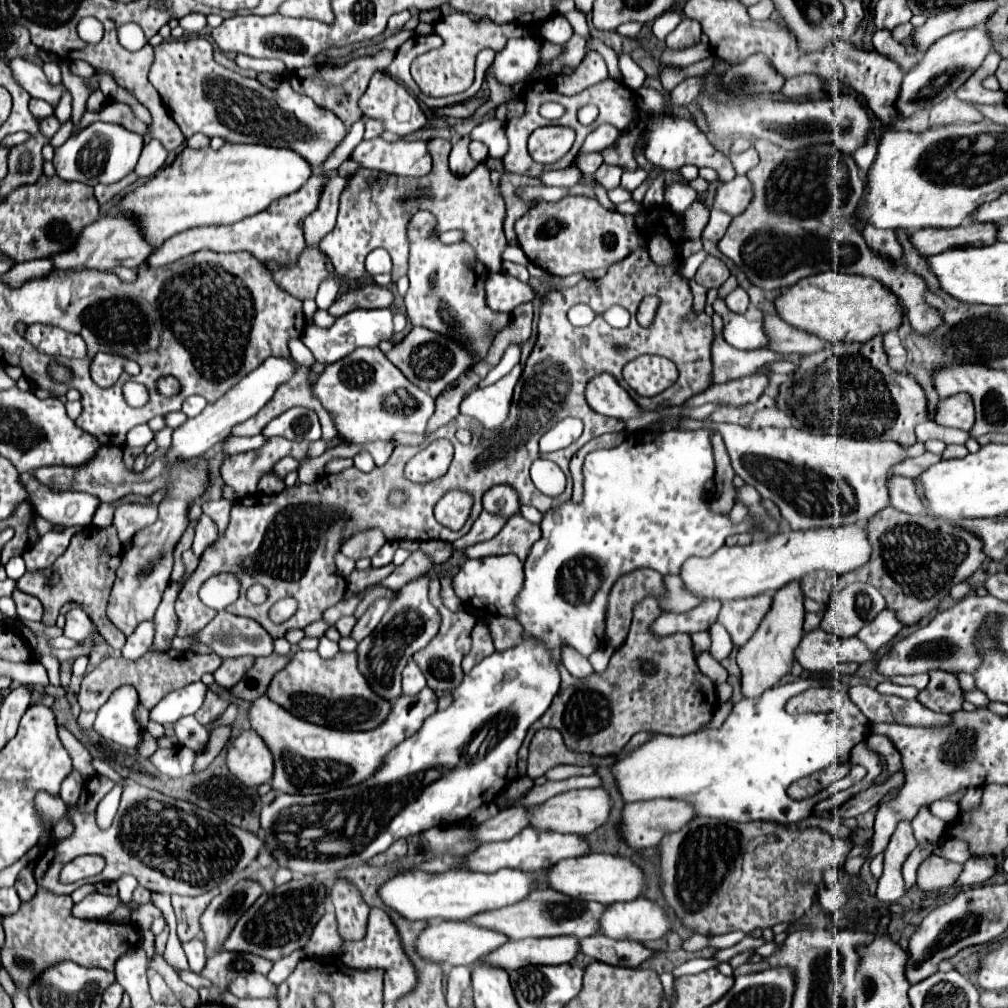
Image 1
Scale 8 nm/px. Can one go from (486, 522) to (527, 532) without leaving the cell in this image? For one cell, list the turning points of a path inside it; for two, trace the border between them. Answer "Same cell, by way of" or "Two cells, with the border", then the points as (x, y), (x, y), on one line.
Two cells, with the border (461, 551), (466, 547), (472, 546), (474, 543), (481, 543), (495, 537), (508, 522), (508, 518)

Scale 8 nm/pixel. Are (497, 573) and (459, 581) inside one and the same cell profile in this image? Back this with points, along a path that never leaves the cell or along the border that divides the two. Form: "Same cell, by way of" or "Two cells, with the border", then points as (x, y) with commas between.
Same cell, by way of (495, 572)

